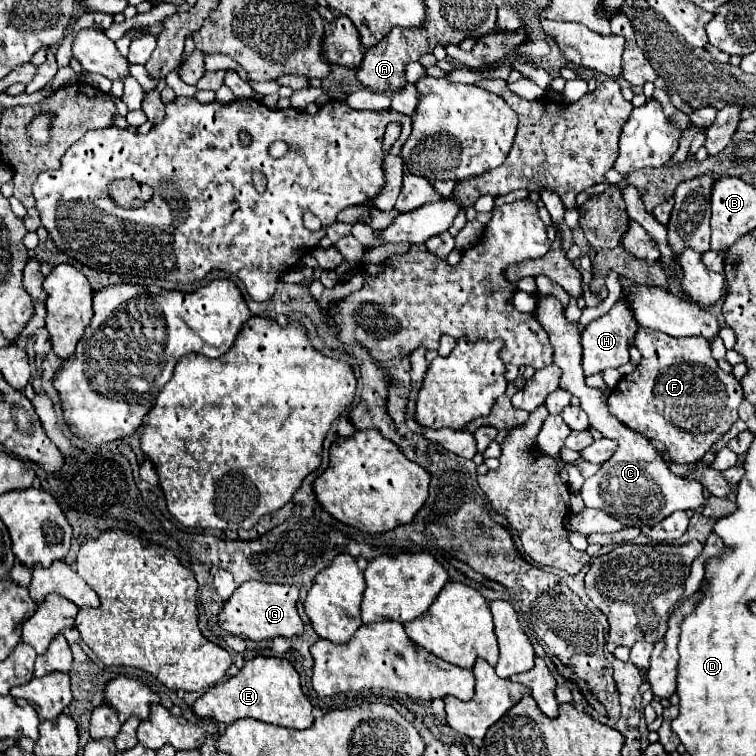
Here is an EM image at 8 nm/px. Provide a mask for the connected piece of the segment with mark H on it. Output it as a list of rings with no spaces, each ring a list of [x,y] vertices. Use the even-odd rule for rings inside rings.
[[[617,301],[613,305],[613,309],[595,319],[583,333],[581,333],[581,345],[583,345],[583,369],[585,375],[593,375],[593,373],[601,373],[609,367],[621,367],[625,363],[629,363],[629,345],[633,345],[635,341],[635,333],[637,333],[637,321],[633,321],[633,313],[629,313],[629,305],[625,305],[625,301]]]

